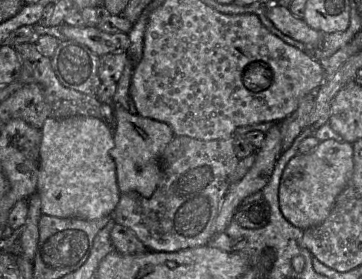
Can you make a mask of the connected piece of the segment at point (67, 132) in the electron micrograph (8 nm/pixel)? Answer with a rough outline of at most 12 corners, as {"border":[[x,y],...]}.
{"border":[[98,118],[41,128],[41,213],[88,221],[120,198],[112,130]]}

